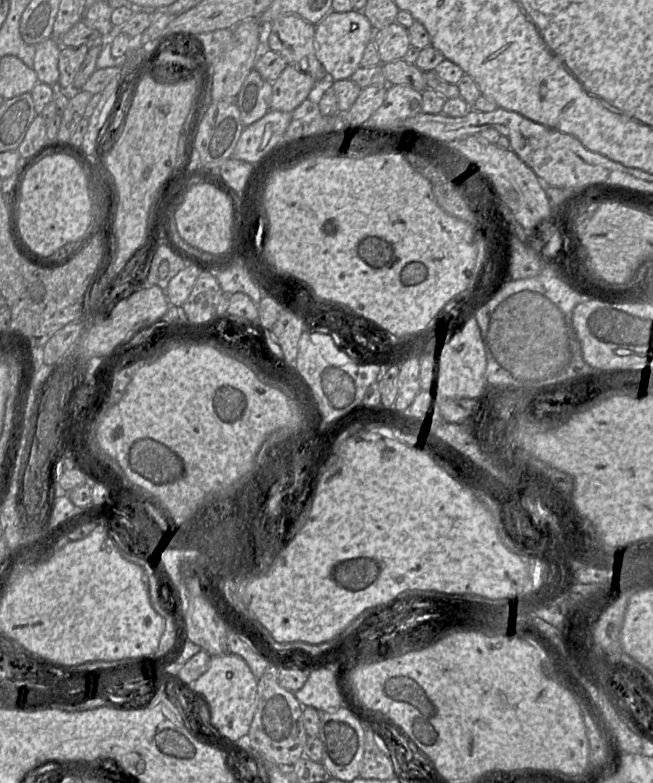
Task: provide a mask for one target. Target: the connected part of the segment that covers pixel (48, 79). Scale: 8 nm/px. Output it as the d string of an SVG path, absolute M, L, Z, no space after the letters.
M48 38L37 44L34 56L33 69L38 81L57 87L59 79L58 60L61 48L55 38Z

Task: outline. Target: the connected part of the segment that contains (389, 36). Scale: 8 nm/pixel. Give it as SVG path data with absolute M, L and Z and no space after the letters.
M396 22L375 31L372 41L376 43L382 63L402 60L411 47L408 29Z

